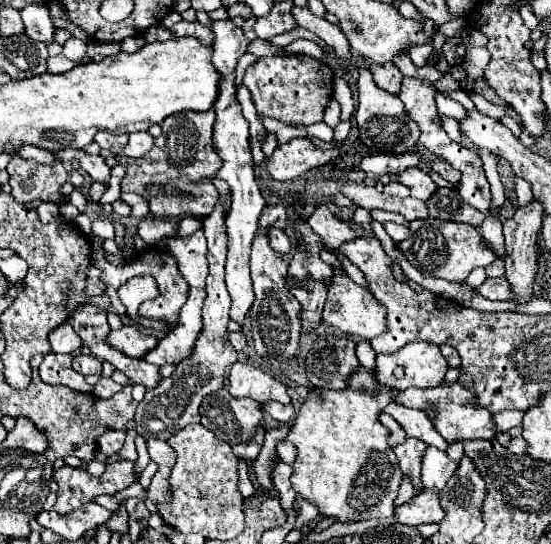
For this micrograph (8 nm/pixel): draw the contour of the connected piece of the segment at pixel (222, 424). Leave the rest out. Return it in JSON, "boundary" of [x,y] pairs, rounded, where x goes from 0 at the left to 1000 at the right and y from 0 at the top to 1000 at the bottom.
{"boundary":[[[410,715],[388,719],[367,733],[367,781],[403,811],[428,818],[461,800],[461,785],[475,781],[479,759],[461,733],[428,733]]]}

